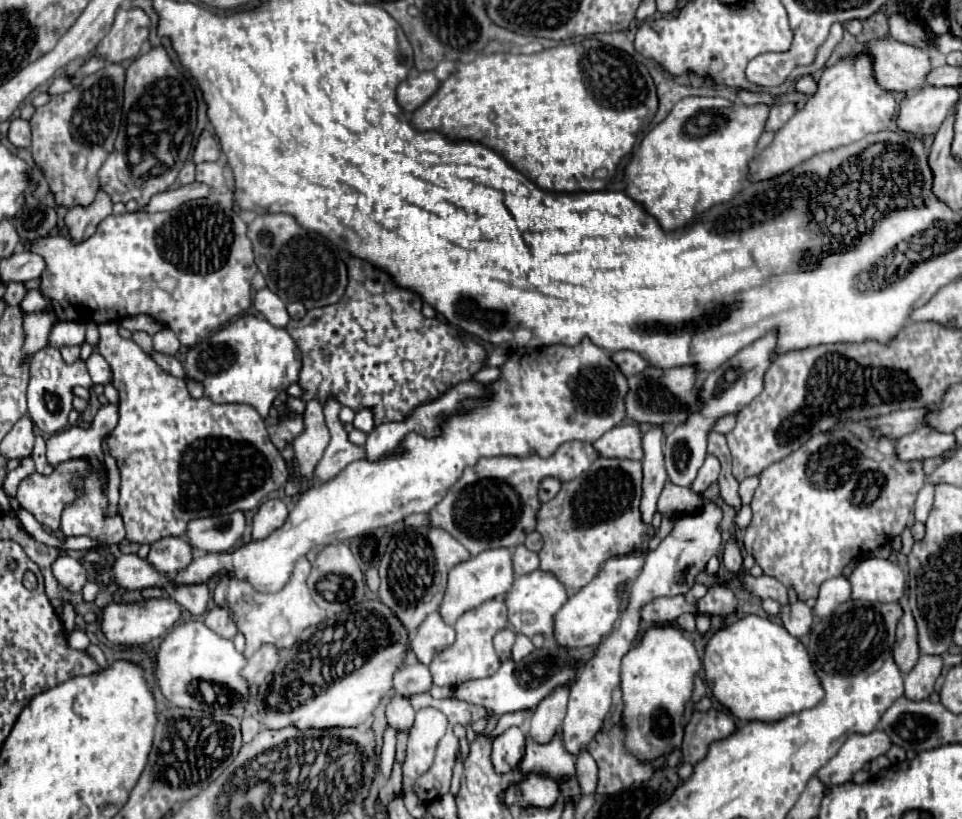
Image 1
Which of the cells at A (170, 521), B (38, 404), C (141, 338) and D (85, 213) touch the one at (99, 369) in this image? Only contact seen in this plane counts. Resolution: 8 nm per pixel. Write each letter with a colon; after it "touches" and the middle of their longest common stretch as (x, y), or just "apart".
A: touches (106, 362)
B: touches (88, 373)
C: apart
D: apart

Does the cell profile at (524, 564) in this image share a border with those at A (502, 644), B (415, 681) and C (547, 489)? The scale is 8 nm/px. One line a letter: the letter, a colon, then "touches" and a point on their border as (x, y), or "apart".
A: apart
B: apart
C: apart

